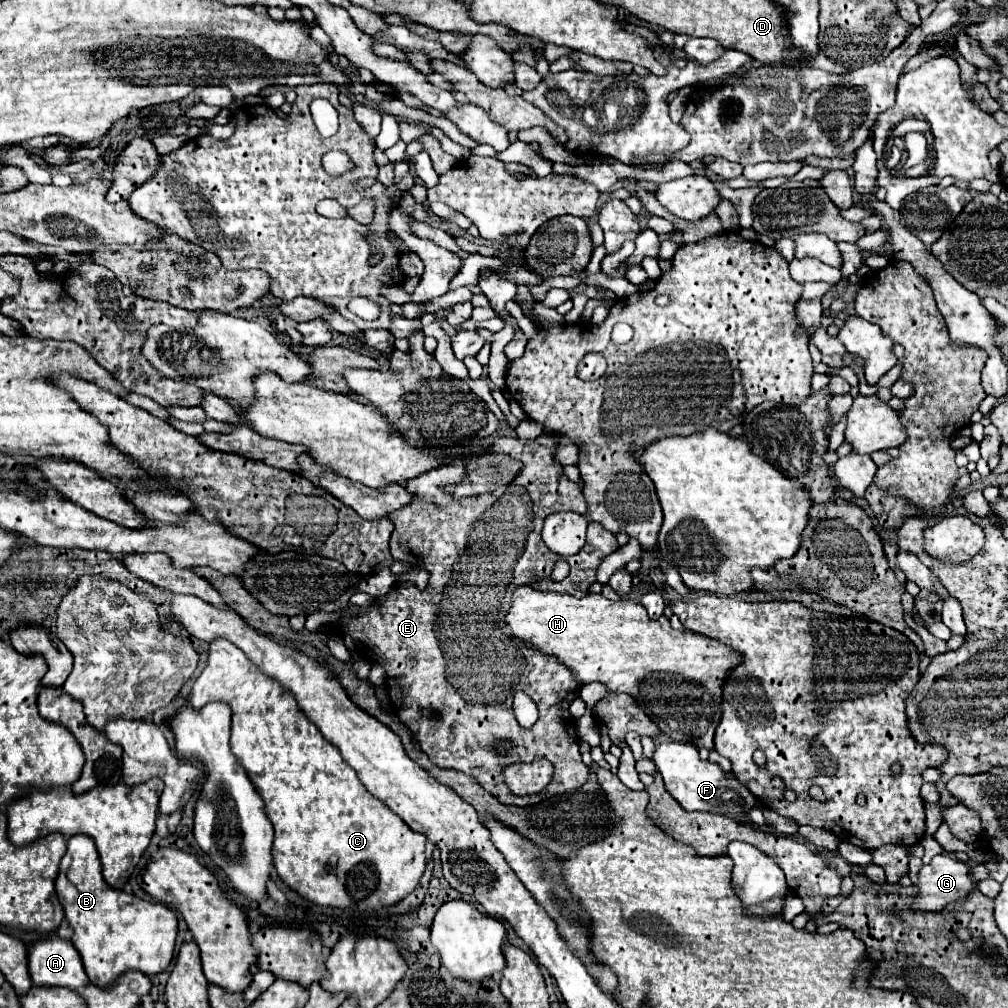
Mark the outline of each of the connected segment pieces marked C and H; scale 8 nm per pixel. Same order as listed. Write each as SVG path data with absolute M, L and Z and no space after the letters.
M214 639L210 643L208 663L196 679L188 701L194 709L210 701L230 703L232 753L248 771L250 781L264 799L266 813L274 825L274 867L296 893L322 907L364 911L394 905L418 887L426 867L426 835L412 831L380 799L368 793L356 771L340 757L340 751L326 741L318 727L302 713L292 693L264 675L234 643L226 639Z
M530 585L518 587L514 591L506 625L522 641L558 657L558 661L570 667L582 683L598 681L614 693L632 695L646 715L670 739L694 743L698 747L706 747L708 751L714 749L714 731L722 715L722 685L730 671L740 665L740 653L732 647L688 629L676 631L664 615L654 621L648 617L646 609L634 601L610 601L604 595L594 593L576 599L572 595L536 591Z

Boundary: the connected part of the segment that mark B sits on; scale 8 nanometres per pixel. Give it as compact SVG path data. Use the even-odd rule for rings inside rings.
M88 835L68 839L68 851L56 877L56 895L74 929L72 943L82 955L86 975L94 985L108 987L128 969L138 969L152 977L170 965L178 931L176 913L162 903L144 901L110 887L102 877L96 845Z

